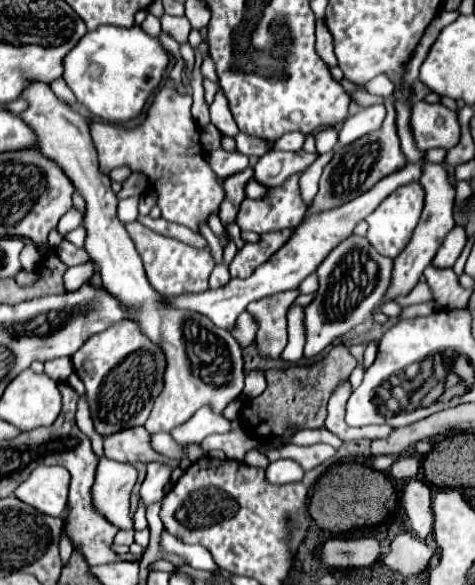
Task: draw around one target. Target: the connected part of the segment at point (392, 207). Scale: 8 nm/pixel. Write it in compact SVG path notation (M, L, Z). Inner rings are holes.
M410 183L406 187L398 187L390 197L386 197L382 201L382 205L378 205L378 209L366 217L370 229L368 229L368 239L374 245L374 249L390 259L398 257L402 253L402 249L408 245L414 227L418 225L420 213L424 207L424 189L420 183Z

